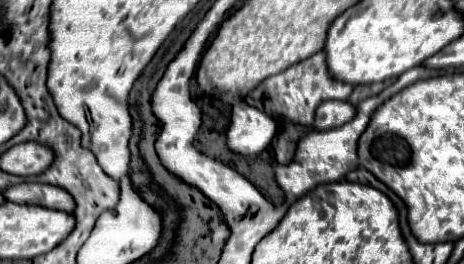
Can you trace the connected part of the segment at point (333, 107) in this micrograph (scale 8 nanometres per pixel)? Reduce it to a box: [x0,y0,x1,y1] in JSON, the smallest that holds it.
[313,101,355,131]

